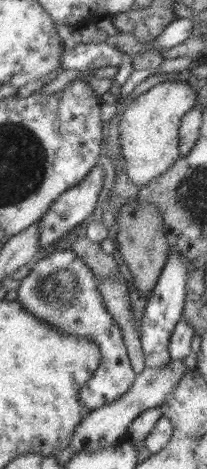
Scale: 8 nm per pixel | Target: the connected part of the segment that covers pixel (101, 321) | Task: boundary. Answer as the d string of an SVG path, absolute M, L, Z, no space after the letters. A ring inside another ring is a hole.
M49 251L42 259L31 263L28 275L18 285L18 301L29 313L63 333L92 339L101 354L99 367L80 389L80 402L92 411L115 402L135 381L123 332L108 312L101 294L99 281L91 268L73 251Z

